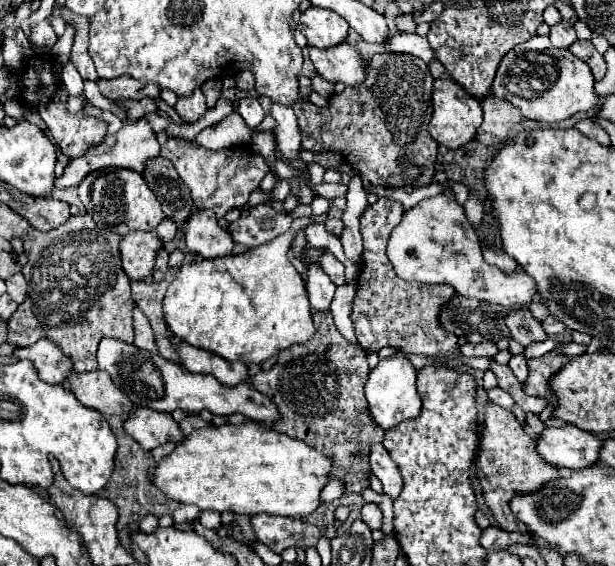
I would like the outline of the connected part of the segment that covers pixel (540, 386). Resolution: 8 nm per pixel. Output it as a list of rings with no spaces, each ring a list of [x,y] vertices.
[[[550,351],[542,357],[528,361],[528,379],[524,381],[524,393],[544,399],[550,407],[558,407],[558,399],[550,391],[548,383],[550,379],[570,361],[568,355],[562,355],[558,351]]]

